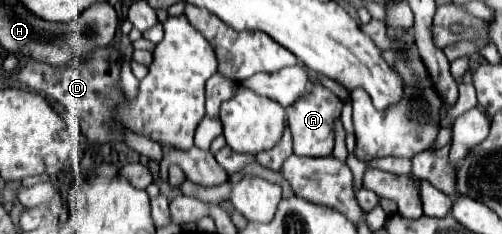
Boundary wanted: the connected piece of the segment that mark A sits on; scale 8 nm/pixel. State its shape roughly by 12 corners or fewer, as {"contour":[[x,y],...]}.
{"contour":[[312,84],[286,108],[294,154],[328,156],[340,98]]}

